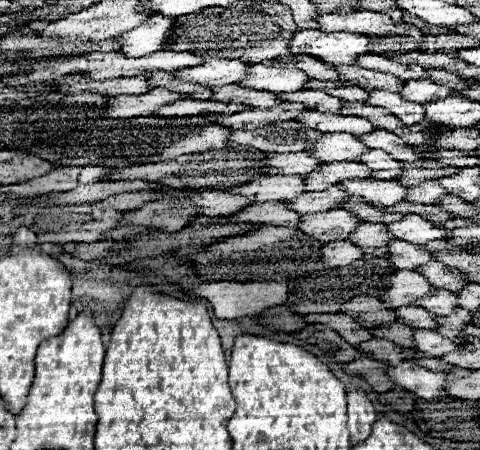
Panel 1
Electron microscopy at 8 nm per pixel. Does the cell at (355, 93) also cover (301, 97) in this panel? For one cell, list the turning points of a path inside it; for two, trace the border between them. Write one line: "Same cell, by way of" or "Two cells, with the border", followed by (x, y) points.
Two cells, with the border (304, 89), (320, 90), (326, 92), (326, 94), (329, 94), (330, 96), (334, 96), (334, 98), (339, 98), (343, 102)

